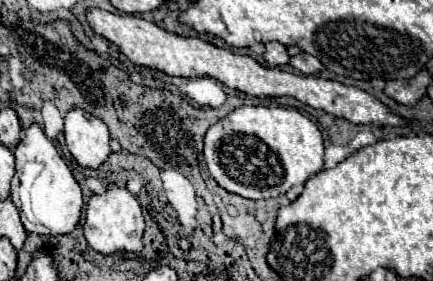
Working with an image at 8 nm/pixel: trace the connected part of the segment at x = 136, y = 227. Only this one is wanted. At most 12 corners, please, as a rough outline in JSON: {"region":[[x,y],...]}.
{"region":[[126,187],[90,197],[82,229],[102,255],[140,251],[144,217]]}

